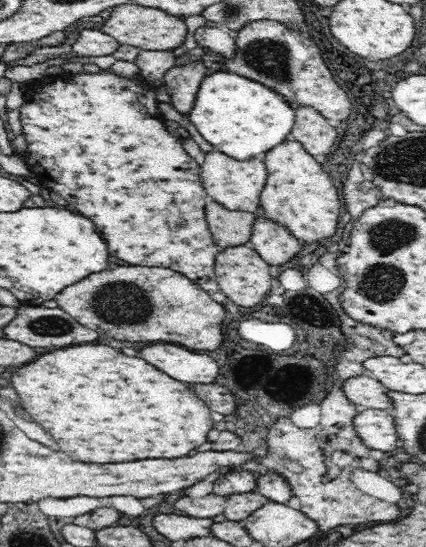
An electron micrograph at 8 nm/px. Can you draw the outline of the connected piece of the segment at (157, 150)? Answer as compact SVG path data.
M110 69L104 74L88 73L72 76L66 80L54 80L51 76L44 77L44 80L26 83L26 94L30 94L30 98L26 98L26 104L19 108L20 118L22 118L22 134L27 141L27 150L24 157L32 169L33 177L39 186L43 186L49 191L58 193L66 202L68 209L72 212L91 218L95 223L100 234L104 234L103 238L108 244L109 253L124 262L128 262L132 266L164 266L176 272L182 273L186 278L192 279L199 284L208 294L214 294L220 290L218 281L215 277L215 258L223 250L222 247L215 243L212 235L210 235L209 224L206 220L205 209L207 204L211 202L206 190L202 187L200 179L201 166L199 166L193 157L190 157L184 148L180 139L174 137L166 126L162 124L156 104L156 94L152 90L152 84L145 78L144 80L124 80L114 76Z

